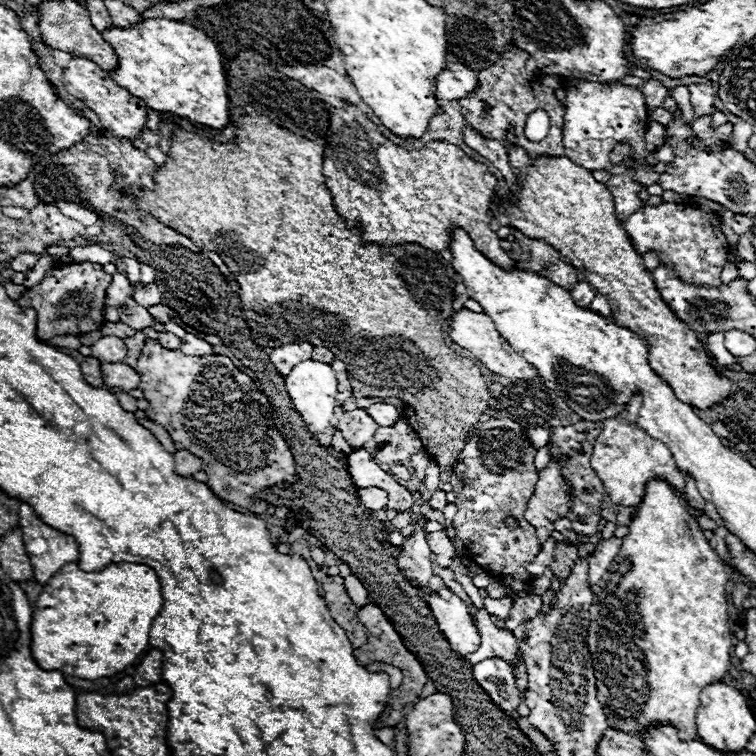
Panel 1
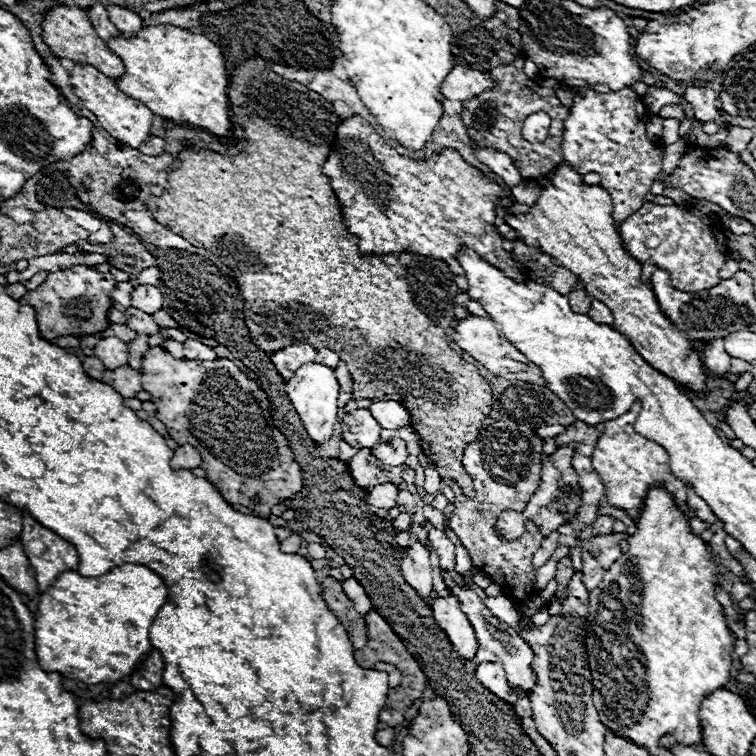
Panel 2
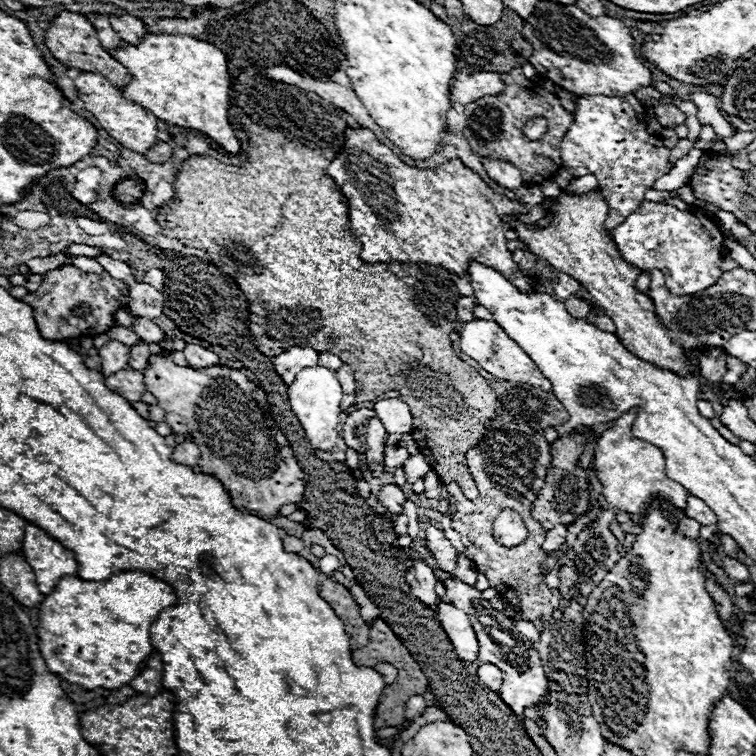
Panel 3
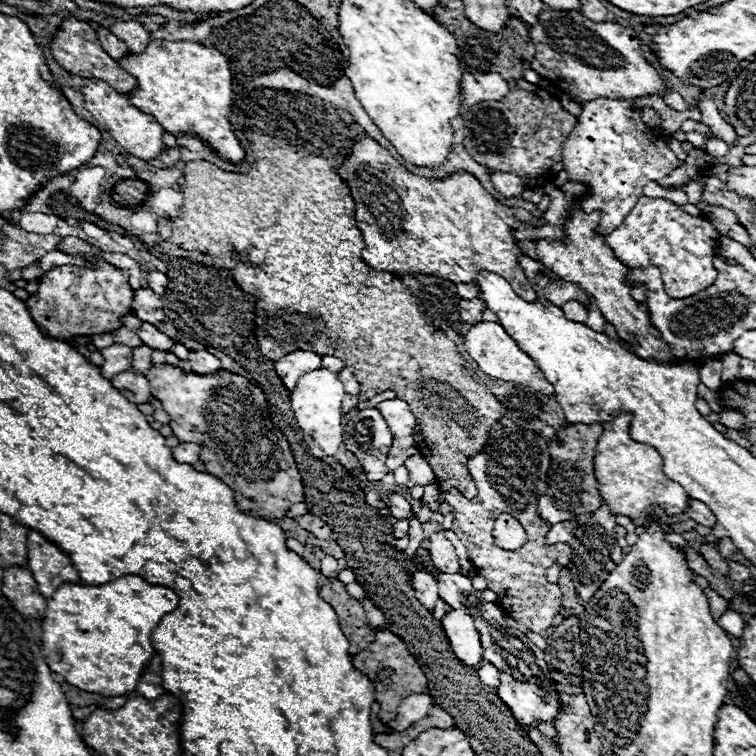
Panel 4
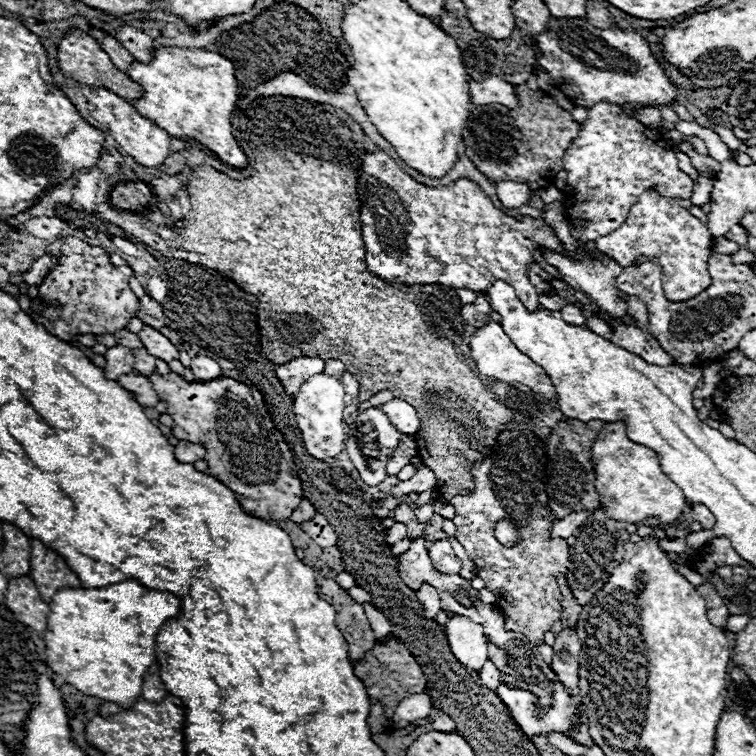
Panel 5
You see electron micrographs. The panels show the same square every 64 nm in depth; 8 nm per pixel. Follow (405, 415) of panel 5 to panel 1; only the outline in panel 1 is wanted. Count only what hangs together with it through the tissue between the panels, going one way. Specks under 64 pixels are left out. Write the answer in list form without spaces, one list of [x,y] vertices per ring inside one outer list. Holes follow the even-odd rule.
[[[384,402],[372,404],[370,408],[366,408],[366,412],[370,414],[370,418],[374,418],[376,424],[382,426],[392,426],[400,418],[400,412],[392,404],[384,404]]]

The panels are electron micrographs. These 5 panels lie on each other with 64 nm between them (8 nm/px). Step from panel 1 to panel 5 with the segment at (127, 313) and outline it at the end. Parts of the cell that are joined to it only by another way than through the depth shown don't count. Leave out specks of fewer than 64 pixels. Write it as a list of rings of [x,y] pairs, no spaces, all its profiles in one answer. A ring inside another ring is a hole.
[[[144,326],[140,332],[138,332],[138,338],[144,342],[144,348],[156,356],[156,358],[162,358],[166,362],[178,358],[178,348],[164,336],[160,334],[156,328],[152,326]]]

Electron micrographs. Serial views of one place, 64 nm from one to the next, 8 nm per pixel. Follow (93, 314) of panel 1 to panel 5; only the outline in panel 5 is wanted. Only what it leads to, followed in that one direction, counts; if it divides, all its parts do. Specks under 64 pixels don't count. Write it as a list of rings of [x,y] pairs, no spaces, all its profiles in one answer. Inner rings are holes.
[[[72,236],[50,244],[48,253],[60,256],[60,264],[54,266],[38,286],[40,296],[32,300],[30,310],[34,322],[42,324],[52,336],[70,342],[80,334],[114,334],[126,328],[128,320],[136,316],[138,298],[128,286],[134,274],[132,268],[110,264],[104,248]],[[44,302],[48,302],[48,306],[44,306]]]

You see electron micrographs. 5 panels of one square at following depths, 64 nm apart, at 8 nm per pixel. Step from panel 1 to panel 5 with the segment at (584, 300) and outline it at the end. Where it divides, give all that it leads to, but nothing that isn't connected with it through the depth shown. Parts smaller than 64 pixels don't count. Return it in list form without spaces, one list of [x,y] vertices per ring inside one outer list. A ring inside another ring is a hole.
[[[566,304],[562,310],[562,318],[566,320],[566,322],[570,322],[570,324],[574,324],[574,326],[582,326],[584,324],[584,314],[582,314],[582,310],[580,308],[576,308],[574,304]]]

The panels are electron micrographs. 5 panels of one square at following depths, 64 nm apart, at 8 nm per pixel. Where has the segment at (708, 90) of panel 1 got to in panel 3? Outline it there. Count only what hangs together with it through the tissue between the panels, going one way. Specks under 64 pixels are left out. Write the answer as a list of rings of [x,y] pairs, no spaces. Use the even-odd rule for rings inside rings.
[[[692,92],[690,94],[690,100],[696,104],[698,108],[698,122],[700,124],[708,124],[714,128],[714,132],[720,136],[720,138],[728,138],[734,134],[732,126],[722,118],[722,112],[718,108],[718,100],[716,96],[712,94],[706,94],[706,92]]]

